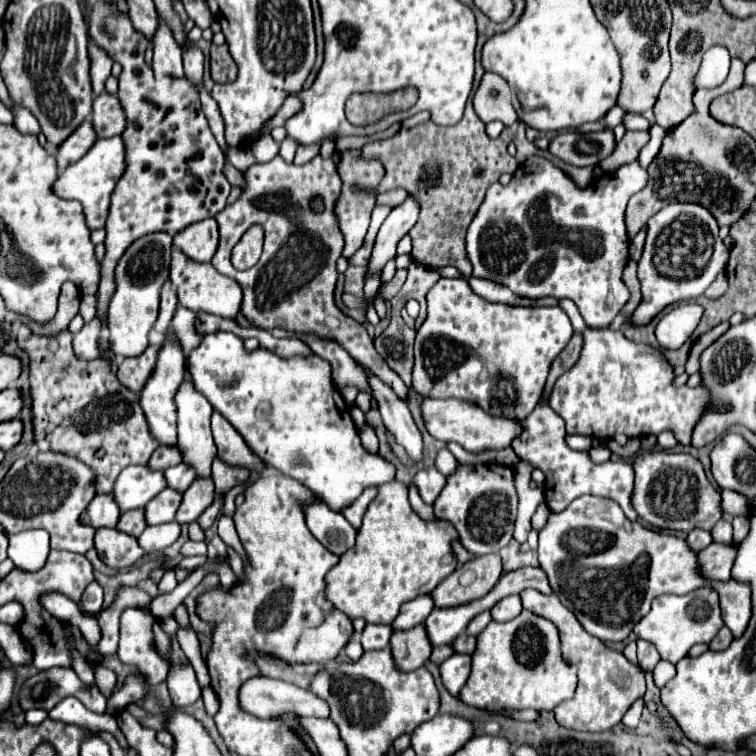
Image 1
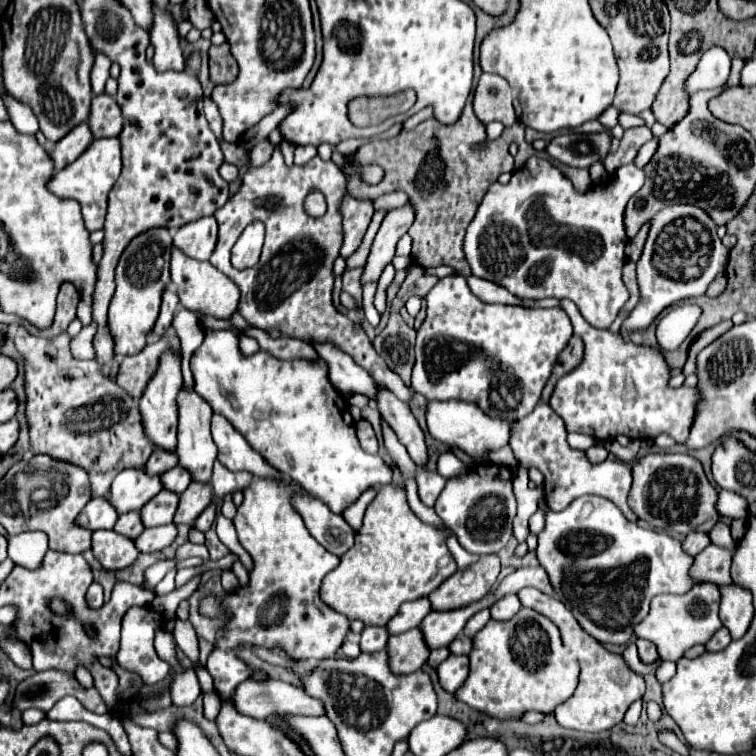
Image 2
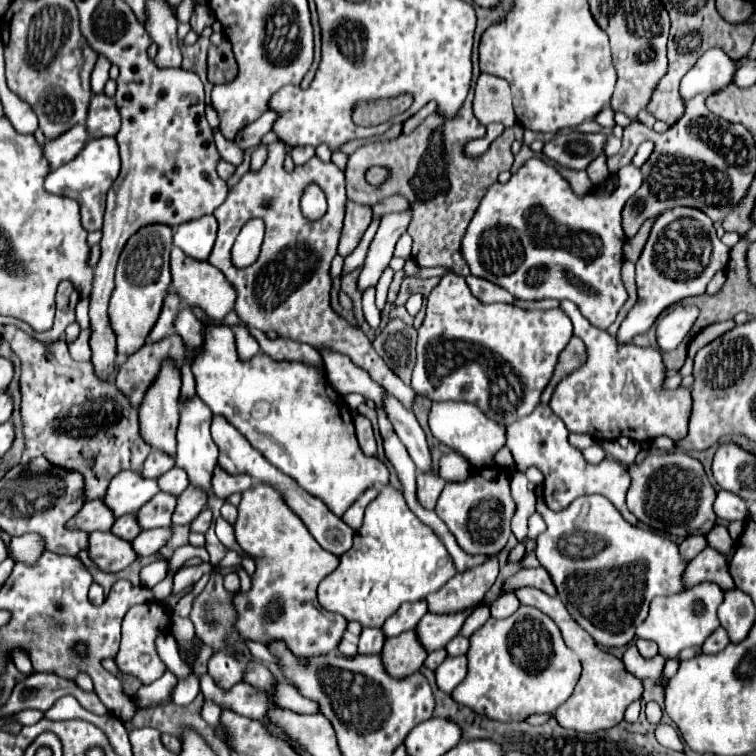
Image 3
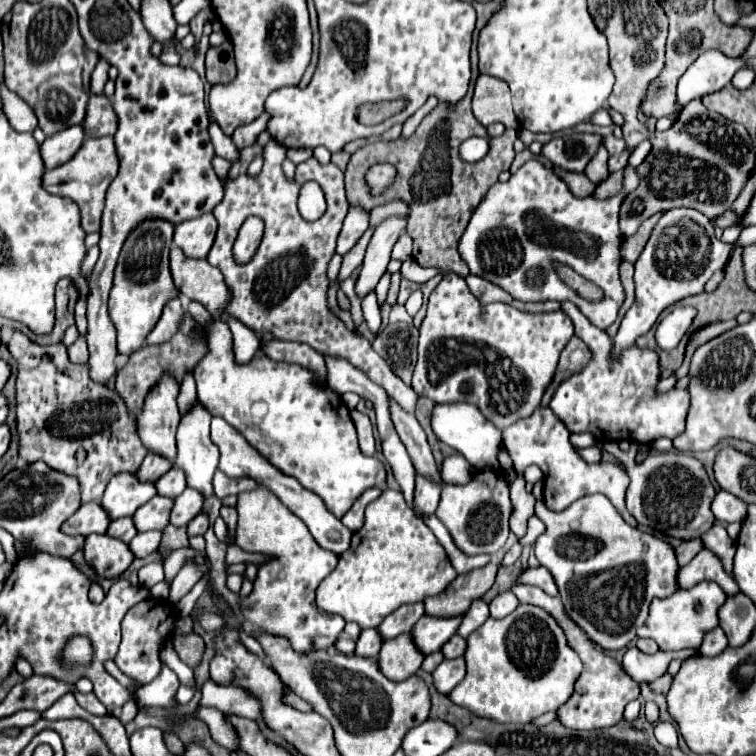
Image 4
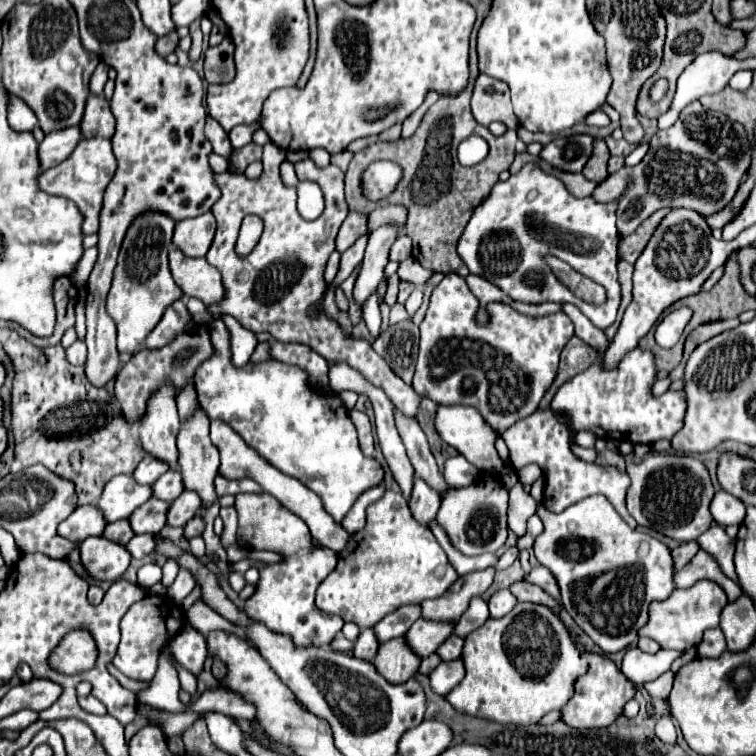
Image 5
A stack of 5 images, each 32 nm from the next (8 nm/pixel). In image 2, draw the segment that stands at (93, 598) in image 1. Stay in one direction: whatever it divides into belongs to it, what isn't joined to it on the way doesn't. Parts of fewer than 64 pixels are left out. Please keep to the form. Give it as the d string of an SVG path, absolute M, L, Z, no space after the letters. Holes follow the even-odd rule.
M92 582L92 586L88 588L86 600L88 600L88 604L92 604L94 608L100 608L100 604L104 604L104 600L102 600L102 586L96 584L96 582Z

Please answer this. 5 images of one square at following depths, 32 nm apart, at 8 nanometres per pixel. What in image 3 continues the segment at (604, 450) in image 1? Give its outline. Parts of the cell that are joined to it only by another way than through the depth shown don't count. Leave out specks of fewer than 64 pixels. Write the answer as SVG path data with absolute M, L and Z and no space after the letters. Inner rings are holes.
M594 444L594 446L588 447L588 450L582 450L582 454L584 454L584 458L586 458L586 462L590 464L598 464L604 460L604 456L606 456L606 452L602 450L602 446L600 444Z

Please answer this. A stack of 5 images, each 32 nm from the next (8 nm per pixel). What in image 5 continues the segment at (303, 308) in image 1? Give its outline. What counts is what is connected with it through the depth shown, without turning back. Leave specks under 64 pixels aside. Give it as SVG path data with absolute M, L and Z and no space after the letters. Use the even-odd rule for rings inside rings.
M268 142L264 146L264 156L262 156L264 172L262 172L262 176L258 180L248 180L248 178L244 178L244 174L228 174L228 172L226 174L214 174L214 182L220 188L220 198L212 206L212 214L214 214L216 222L218 222L218 230L216 230L216 236L214 236L214 242L212 242L210 250L206 254L206 260L212 266L216 266L220 270L220 274L222 274L224 296L222 296L222 300L210 304L206 310L212 316L222 314L222 312L230 314L246 330L250 330L250 332L268 332L278 342L306 344L314 352L318 352L322 358L326 358L328 364L344 362L344 364L356 368L370 384L376 384L378 388L382 388L386 392L386 396L392 400L392 404L396 406L398 412L402 412L408 418L416 418L422 396L418 396L412 386L408 386L402 378L398 378L388 368L388 364L382 360L382 356L378 356L366 340L352 340L352 338L348 338L348 336L342 334L342 330L338 328L336 322L330 322L326 316L312 320L308 316L308 312L306 312L306 308L310 304L316 304L316 302L322 300L322 294L326 290L326 282L322 278L322 272L324 272L328 256L334 252L334 240L336 240L338 228L340 228L342 220L348 216L348 206L344 202L344 172L340 168L332 166L332 164L328 168L316 168L310 158L298 160L294 164L298 180L312 180L312 182L316 182L320 186L320 190L324 194L324 202L326 202L324 212L316 220L302 220L302 216L296 210L296 188L286 188L282 184L282 180L280 180L280 174L278 174L278 168L280 168L282 160L284 160L284 150L278 148L278 146L274 146L272 142ZM246 214L260 216L264 220L264 232L262 232L258 244L254 246L254 250L248 256L242 258L236 252L236 238L238 238L238 230L240 230L242 218Z

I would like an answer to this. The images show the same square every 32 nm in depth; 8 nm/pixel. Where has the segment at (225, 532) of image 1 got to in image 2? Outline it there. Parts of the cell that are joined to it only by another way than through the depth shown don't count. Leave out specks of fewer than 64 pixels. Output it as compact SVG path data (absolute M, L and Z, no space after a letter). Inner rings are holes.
M219 515L216 518L216 524L215 530L221 542L229 549L229 551L236 553L244 567L248 571L251 571L253 569L253 561L239 543L233 522L223 515Z

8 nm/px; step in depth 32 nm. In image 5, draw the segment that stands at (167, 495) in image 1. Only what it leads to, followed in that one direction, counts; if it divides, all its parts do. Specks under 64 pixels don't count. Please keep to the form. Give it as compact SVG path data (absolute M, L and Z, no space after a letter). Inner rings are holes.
M148 500L144 502L130 518L130 526L136 534L158 534L164 524L166 524L166 510L168 510L168 502L162 500Z

